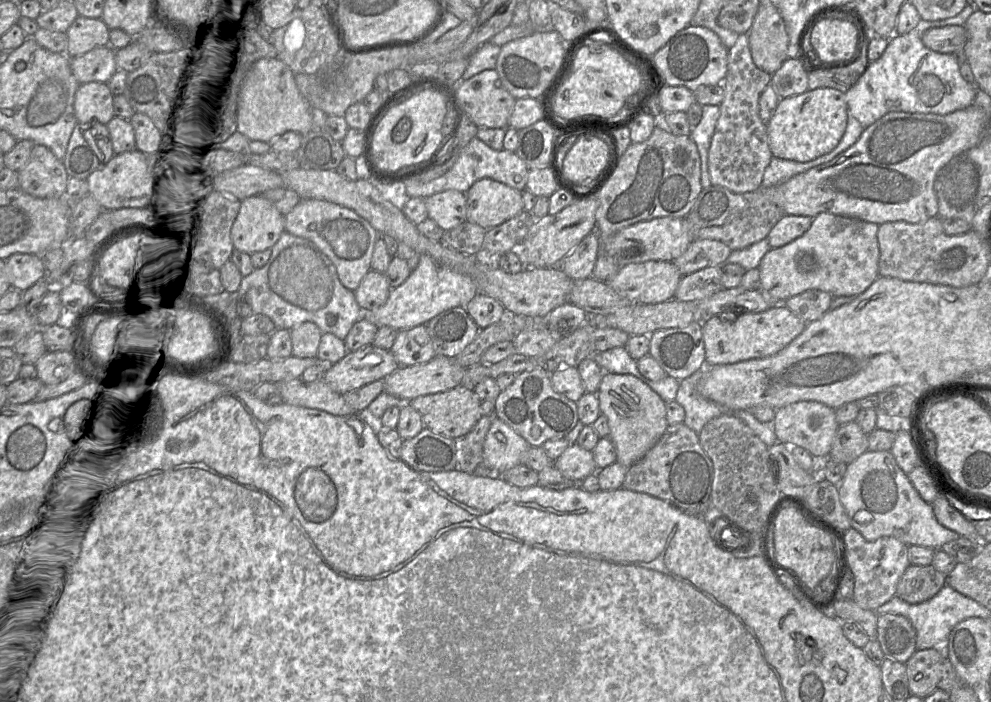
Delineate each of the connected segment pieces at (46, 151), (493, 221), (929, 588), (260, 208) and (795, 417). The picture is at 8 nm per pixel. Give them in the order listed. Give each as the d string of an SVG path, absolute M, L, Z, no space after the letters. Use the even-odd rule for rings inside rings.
M35 145L27 164L18 172L19 189L38 198L63 198L69 179L63 161L49 148Z
M484 178L466 192L467 221L486 230L501 225L523 209L522 191Z
M910 564L898 582L896 596L910 604L927 601L946 584L946 576L932 565Z
M251 196L240 202L230 236L235 250L251 255L271 249L283 231L284 216L276 207L262 196Z
M799 401L777 409L773 427L778 442L802 447L815 458L827 458L839 424L835 409L816 401Z

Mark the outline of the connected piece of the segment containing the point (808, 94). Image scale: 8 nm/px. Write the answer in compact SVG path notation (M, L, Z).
M816 88L780 98L767 122L768 143L773 157L808 162L832 151L843 137L848 117L845 93L833 88Z

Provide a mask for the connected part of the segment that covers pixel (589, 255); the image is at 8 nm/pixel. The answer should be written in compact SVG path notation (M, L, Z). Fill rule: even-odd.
M599 234L587 235L560 263L561 270L573 281L592 276L599 249Z

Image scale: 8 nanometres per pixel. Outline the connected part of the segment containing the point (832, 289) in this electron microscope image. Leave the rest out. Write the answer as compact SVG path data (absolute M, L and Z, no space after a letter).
M819 213L801 237L782 247L771 248L764 255L758 266L761 283L758 290L774 300L774 304L784 303L787 299L807 290L825 291L833 297L860 295L879 277L878 227L876 223L857 218Z

